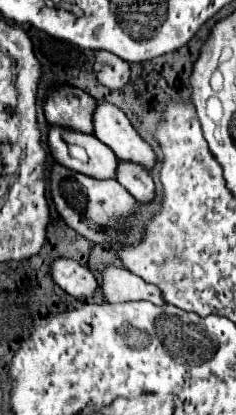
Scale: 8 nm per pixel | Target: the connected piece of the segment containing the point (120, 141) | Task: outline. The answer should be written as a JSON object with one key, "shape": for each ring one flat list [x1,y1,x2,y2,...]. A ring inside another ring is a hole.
{"shape":[[97,101,93,111,93,129,111,151,123,161,137,161,151,169,155,163,153,149,137,135,125,113,109,101]]}

